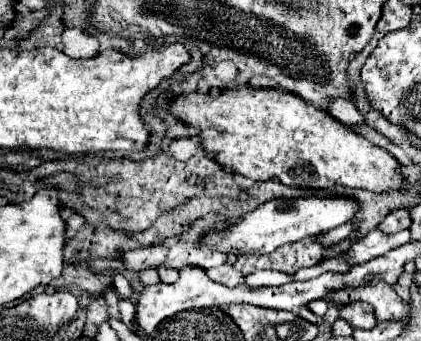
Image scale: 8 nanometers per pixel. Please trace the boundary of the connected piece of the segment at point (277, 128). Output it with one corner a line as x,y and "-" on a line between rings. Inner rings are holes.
239,88
239,90
221,92
213,98
211,94
193,92
189,96
181,96
175,102
171,102
171,112
177,118
181,118
187,126
199,128
199,140
203,150
215,152
217,162
227,172
235,172
257,182
275,178
285,186
311,188
311,190
329,190
335,184
343,184
347,188
363,188
375,194
389,190
403,190
405,182
401,170
403,166
397,162
397,158
391,152
371,144
367,138
363,138
361,134
353,132
349,126
329,116
325,110
319,110
293,94
283,94
277,90

